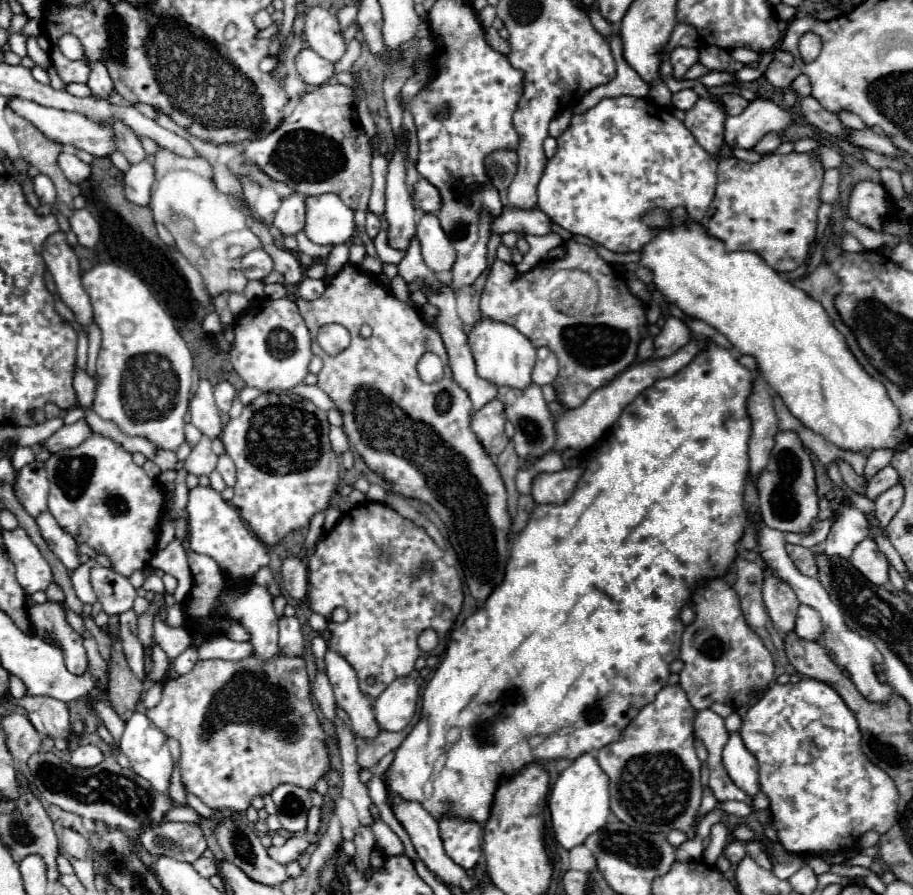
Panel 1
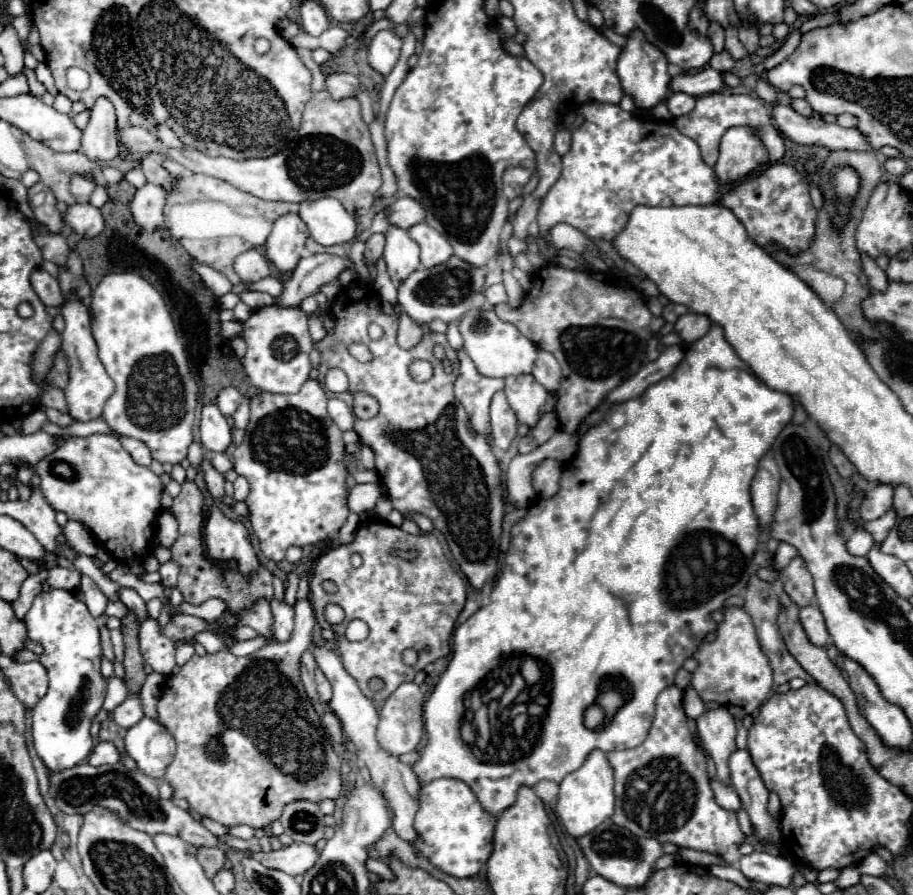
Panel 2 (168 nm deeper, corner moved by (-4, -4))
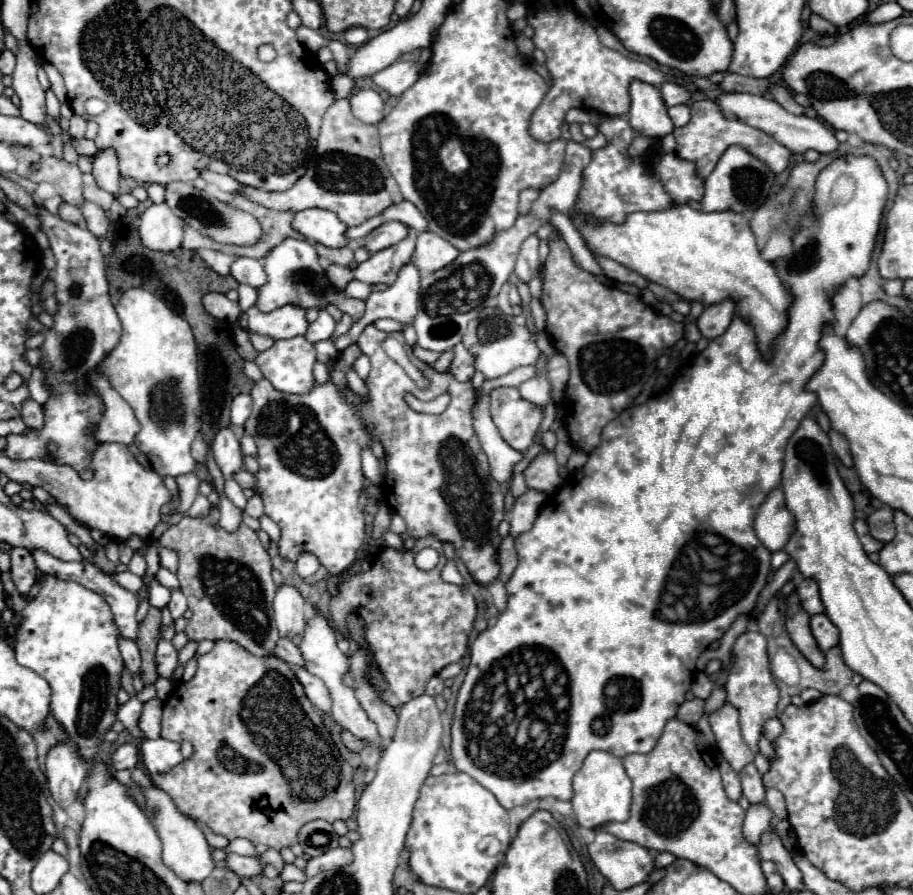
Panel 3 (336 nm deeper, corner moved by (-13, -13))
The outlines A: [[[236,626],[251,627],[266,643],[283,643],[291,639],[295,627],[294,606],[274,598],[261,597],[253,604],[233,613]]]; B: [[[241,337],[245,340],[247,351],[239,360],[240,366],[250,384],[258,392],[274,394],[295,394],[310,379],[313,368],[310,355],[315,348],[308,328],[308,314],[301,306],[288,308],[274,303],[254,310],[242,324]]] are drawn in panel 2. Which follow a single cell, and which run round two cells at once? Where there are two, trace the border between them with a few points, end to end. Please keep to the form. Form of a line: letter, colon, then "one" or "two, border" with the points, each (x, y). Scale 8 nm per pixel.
A: two, border (272, 599), (270, 601), (271, 616), (273, 618), (271, 627), (275, 640)
B: one

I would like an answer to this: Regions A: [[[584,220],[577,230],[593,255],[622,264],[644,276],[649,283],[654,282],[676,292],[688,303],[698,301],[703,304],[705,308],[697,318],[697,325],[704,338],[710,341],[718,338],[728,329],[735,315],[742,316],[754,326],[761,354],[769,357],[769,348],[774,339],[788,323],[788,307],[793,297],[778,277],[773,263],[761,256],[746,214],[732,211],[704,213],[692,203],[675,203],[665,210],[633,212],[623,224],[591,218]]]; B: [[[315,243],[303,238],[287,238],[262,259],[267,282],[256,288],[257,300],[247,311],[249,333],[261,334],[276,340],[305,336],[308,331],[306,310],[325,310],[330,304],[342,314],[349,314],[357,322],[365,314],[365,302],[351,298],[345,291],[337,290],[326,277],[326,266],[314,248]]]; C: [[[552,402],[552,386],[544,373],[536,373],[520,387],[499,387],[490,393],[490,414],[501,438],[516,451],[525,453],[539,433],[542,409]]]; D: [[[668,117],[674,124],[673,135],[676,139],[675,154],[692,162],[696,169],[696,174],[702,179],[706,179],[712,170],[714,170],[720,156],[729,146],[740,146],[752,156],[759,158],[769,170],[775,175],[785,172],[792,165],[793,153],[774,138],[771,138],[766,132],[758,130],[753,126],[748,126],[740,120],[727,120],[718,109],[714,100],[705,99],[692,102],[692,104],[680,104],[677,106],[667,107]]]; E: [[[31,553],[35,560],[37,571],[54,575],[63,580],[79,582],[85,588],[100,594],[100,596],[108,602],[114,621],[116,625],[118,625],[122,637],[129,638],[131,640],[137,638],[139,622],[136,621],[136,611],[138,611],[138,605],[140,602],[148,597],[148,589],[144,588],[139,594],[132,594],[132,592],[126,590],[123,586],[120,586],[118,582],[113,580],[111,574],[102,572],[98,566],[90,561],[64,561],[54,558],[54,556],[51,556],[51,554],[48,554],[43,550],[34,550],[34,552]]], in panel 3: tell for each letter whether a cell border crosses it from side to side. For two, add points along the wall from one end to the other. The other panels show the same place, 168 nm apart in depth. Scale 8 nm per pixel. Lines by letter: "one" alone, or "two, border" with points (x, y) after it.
A: two, border (705, 307), (711, 303), (721, 301), (725, 297), (730, 297), (735, 302), (735, 314)
B: two, border (254, 305), (267, 312), (291, 303), (298, 305), (305, 311)
C: two, border (517, 387), (516, 389), (522, 397), (541, 409)
D: two, border (689, 106), (689, 119), (685, 124), (674, 127)
E: one

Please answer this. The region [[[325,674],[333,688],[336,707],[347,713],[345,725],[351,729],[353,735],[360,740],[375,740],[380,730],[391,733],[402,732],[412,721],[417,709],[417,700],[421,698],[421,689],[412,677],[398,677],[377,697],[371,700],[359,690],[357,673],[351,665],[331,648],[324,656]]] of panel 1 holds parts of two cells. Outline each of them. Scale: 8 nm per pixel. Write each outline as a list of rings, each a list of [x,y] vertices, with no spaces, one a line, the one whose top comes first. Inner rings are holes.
[[[331,648],[324,657],[325,674],[333,688],[336,707],[347,713],[345,725],[360,740],[375,740],[380,730],[374,717],[373,700],[359,690],[355,669]]]
[[[398,677],[373,701],[374,717],[379,730],[391,733],[402,732],[412,721],[417,709],[417,700],[421,698],[421,689],[412,677]]]

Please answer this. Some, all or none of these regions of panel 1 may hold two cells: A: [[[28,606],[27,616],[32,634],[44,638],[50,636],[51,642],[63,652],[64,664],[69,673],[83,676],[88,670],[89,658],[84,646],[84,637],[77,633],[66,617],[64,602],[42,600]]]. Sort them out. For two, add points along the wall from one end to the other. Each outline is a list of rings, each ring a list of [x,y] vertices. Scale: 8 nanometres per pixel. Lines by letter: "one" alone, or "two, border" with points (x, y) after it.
A: one

